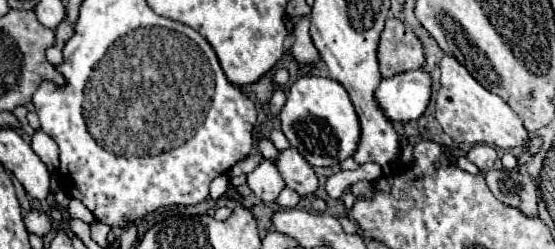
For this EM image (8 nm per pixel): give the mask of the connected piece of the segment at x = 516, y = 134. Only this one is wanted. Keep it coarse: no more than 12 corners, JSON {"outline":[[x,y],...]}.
{"outline":[[443,56],[435,118],[455,142],[523,148],[521,118]]}

